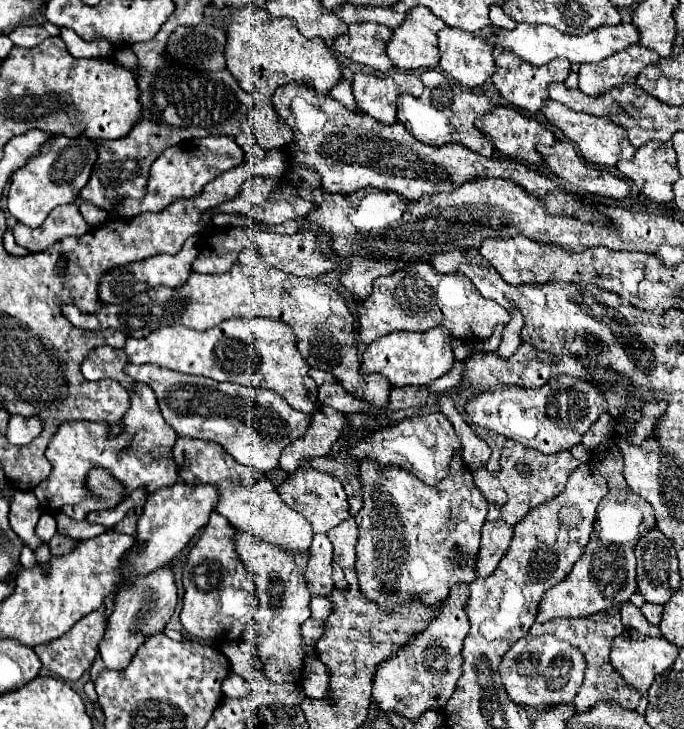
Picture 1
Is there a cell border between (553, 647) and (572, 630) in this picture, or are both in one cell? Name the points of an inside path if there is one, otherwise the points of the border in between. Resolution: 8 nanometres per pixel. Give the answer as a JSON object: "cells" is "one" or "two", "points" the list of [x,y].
{"cells":"two","points":[[529,634],[533,636],[550,634],[559,637],[577,647],[584,654],[587,663],[585,677],[573,703]]}

